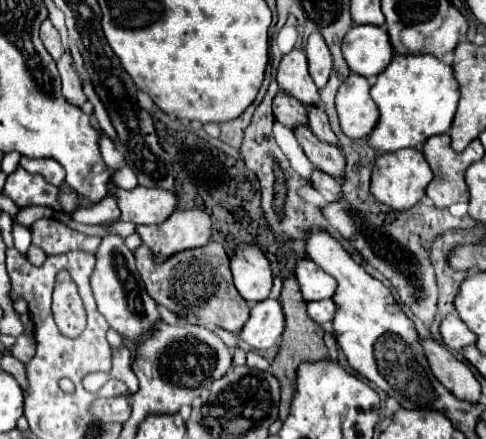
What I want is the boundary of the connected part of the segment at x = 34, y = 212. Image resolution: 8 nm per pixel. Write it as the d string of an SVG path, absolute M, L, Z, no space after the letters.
M28 206L28 208L22 208L20 214L18 214L18 222L24 224L26 228L30 228L30 224L34 224L38 218L52 218L54 216L54 210L50 208L44 208L44 206Z

